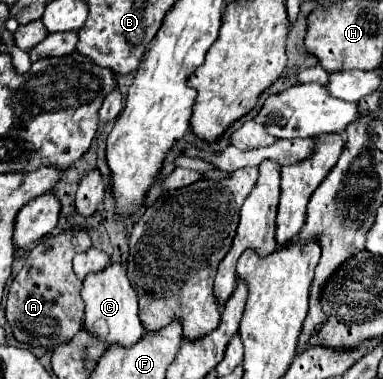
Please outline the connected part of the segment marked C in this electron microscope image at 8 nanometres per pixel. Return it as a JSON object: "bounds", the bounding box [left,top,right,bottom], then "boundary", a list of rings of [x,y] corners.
{"bounds":[81,264,143,346],"boundary":[[[109,264],[99,274],[89,274],[83,280],[81,298],[85,302],[85,316],[83,326],[93,332],[97,338],[107,342],[107,346],[121,344],[121,346],[133,346],[143,334],[143,326],[137,316],[137,294],[129,284],[127,278],[127,266],[123,264]]]}

